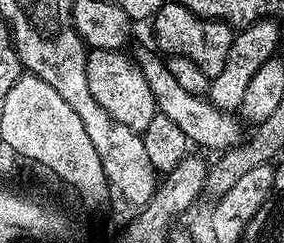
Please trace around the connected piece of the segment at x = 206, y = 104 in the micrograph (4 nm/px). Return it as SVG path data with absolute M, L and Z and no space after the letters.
M150 50L142 52L139 65L147 85L151 88L151 96L155 96L157 113L167 116L167 120L172 120L194 147L206 146L209 150L224 152L232 146L238 146L243 140L242 119L236 113L215 108L215 104L209 101L208 97L186 92L175 81L175 76L171 76L171 68L166 59L160 53Z

